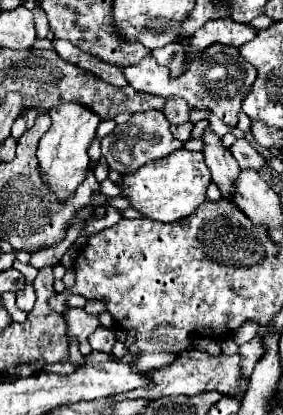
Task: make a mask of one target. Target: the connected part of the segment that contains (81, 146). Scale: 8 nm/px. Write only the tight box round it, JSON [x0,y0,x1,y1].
[36,104,100,200]

